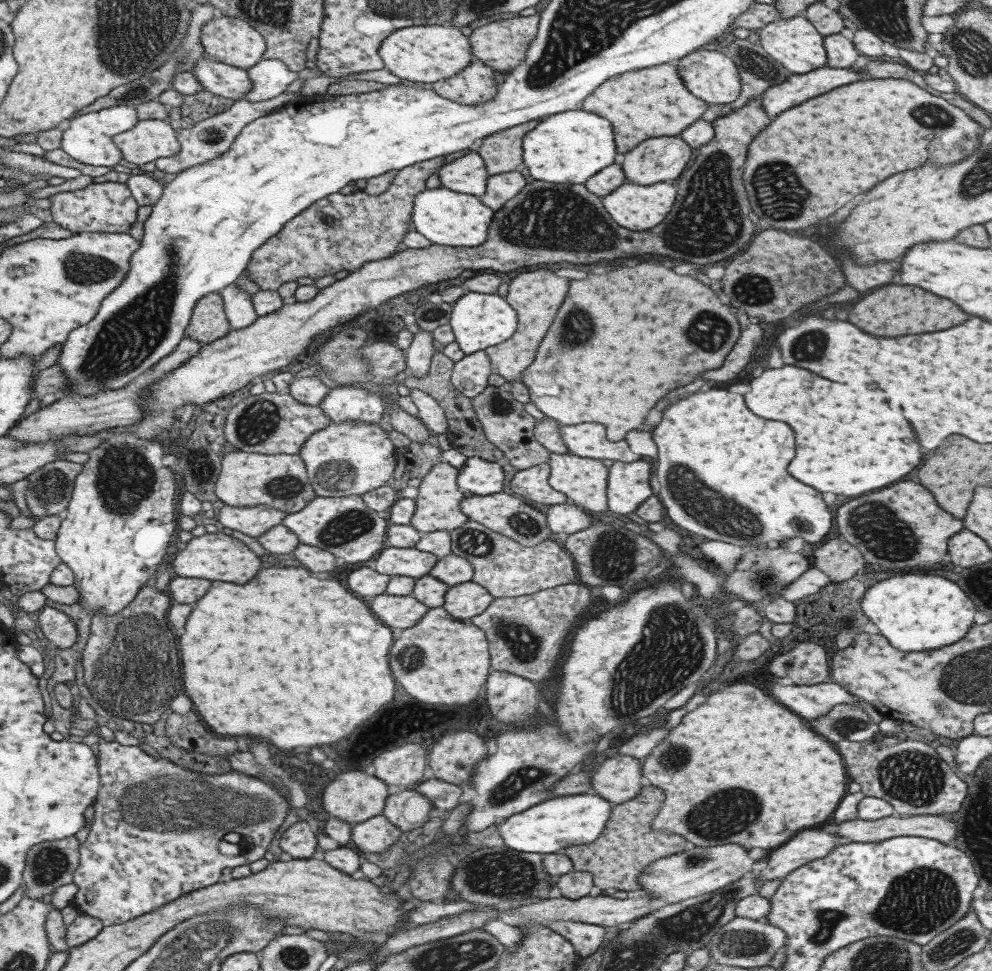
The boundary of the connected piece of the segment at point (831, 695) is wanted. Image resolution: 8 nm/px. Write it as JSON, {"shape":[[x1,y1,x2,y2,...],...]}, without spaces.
{"shape":[[830,680,807,687,769,684,767,692,779,704,785,704,785,708,789,708,791,712,803,718,817,718,817,716,825,715,831,707,840,703,851,707,858,706,857,700,851,694]]}

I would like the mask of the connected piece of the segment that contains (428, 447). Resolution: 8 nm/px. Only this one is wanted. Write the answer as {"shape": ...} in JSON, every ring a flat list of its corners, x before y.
{"shape":[[427,440,412,442,407,446,403,456,404,466,401,477,394,480,391,488,396,492,397,499,415,500,417,486,422,476,440,461,441,450,431,445]]}

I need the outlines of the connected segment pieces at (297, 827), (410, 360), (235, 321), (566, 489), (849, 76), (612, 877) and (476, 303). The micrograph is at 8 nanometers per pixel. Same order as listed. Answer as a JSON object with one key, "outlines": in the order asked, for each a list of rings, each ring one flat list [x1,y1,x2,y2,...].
{"outlines":[[[305,821,291,823,283,833,278,835,279,848,284,858,309,859,317,847,315,832,311,831]],[[420,330,412,334,412,340,404,351,405,366,408,374,421,378,427,374,434,354,431,332]],[[229,284,217,293,222,298,224,314,229,322,229,331,248,327,258,317,251,303,251,295,235,284]],[[571,452,565,454,549,453,548,485,557,492,564,494,581,505,586,512,603,512,607,510,606,504,606,478,607,467,600,460,581,458]],[[858,64,849,68,831,68,823,65,805,74,789,74,787,79,762,92,761,107,769,118,773,118,787,108,829,92,837,86,865,80,865,75,859,74,857,69,853,70,857,66]],[[653,785,642,786,637,795,627,800,625,804,613,806,609,812,609,824,605,824,601,836,593,840,593,844,581,844,571,846,560,852,572,862,573,870,589,873,592,876,592,884,603,893,615,890,639,890,639,874,652,862,679,854,685,846,685,839,673,833,655,831,651,828,651,821,657,814,657,808,661,806,663,796]],[[468,291,452,302,448,325,461,352,468,355,507,340,515,332,517,316,511,305,496,292]]]}

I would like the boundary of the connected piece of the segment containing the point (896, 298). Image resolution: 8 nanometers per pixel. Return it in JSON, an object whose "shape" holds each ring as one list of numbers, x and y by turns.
{"shape":[[883,286,867,294,863,300,859,300,853,306,853,314,849,310,849,316,847,316,849,322,851,322,851,316,853,316,853,324,859,326,863,332,881,334,881,336,903,336,903,334,945,330,969,318,967,313,961,311,951,300,945,300,921,288,909,288,909,286]]}

